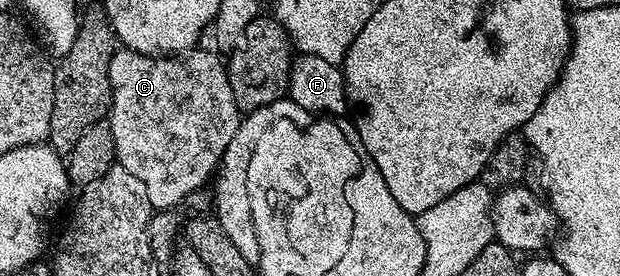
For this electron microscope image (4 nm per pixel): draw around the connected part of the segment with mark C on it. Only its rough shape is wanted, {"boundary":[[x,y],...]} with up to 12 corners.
{"boundary":[[119,47],[116,162],[156,210],[215,175],[238,129],[227,65]]}

